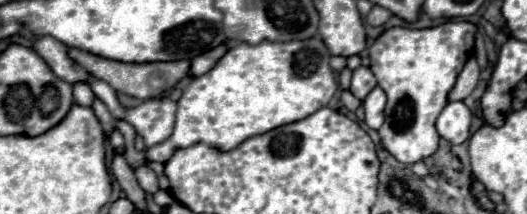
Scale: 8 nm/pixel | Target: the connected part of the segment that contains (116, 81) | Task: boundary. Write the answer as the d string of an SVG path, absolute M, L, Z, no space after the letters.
M71 48L69 56L81 64L89 74L105 80L113 90L141 98L141 100L149 100L149 98L159 98L163 92L175 88L183 78L189 76L189 68L191 68L191 60L179 60L179 62L149 62L149 64L125 64L125 62L111 62L107 58L99 58L91 52L79 50L79 48Z

